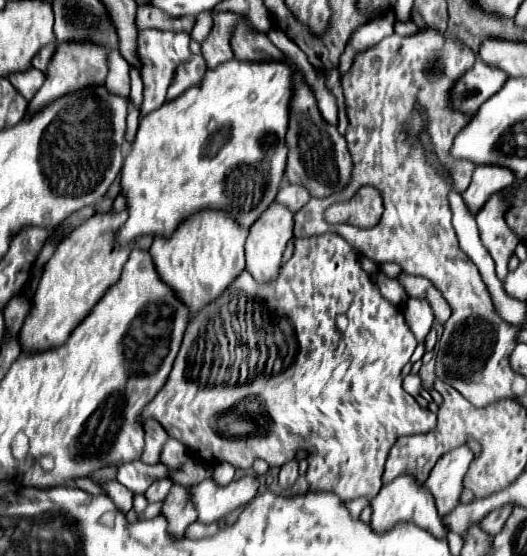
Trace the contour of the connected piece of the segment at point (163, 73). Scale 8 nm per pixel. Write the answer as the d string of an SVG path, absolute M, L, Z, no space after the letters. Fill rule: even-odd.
M139 31L139 57L143 59L143 79L145 79L145 101L141 107L141 115L147 115L159 109L165 103L165 93L171 83L173 71L179 63L191 57L189 51L189 33L175 31Z

